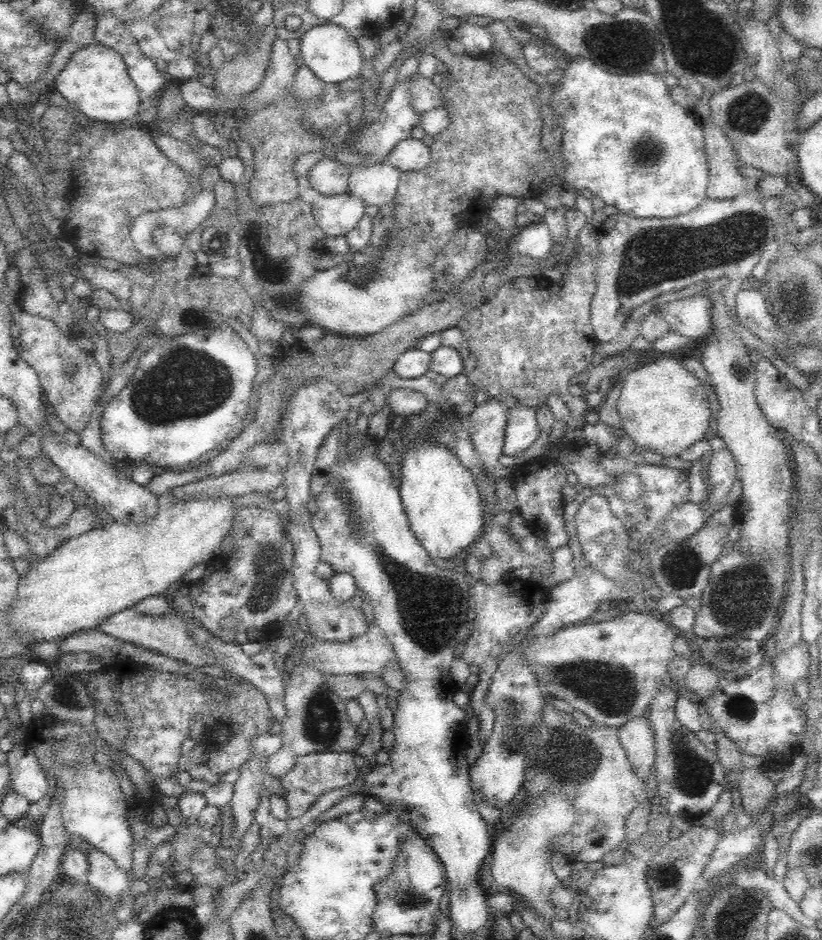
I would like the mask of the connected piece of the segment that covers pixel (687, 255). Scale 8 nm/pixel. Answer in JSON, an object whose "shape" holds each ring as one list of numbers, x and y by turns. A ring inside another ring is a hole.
{"shape":[[746,194,734,200,714,200,704,198,698,208,680,214,678,218,634,218,624,212,616,212,598,230,596,256,596,294,592,300,592,328,598,344,614,342,626,328,628,318,634,308,656,302,662,294,674,294,686,290,688,286,716,280,730,280,730,302,738,298,744,282,752,276,754,268,762,262,764,252,776,242,776,220,766,218,764,198]]}

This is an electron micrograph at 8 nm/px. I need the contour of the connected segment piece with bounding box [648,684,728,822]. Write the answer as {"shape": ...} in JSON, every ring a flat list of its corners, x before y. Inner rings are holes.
{"shape":[[658,686,654,700,648,710,648,722,656,740,656,780,660,806,666,808,668,816,680,816,688,822,708,814,718,798,728,792,728,772,718,764,716,752,706,750,706,746,698,740,696,732,690,732,682,726,676,716,676,686]]}

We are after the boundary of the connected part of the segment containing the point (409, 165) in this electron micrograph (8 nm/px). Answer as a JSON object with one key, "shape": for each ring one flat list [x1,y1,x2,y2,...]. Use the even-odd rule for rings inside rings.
{"shape":[[402,140,386,158,388,164,402,172,420,172,432,162,432,150,422,140]]}

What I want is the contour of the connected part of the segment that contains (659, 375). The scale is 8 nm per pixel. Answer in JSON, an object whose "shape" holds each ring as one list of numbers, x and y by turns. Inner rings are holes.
{"shape":[[662,358,630,368,622,382,618,398,622,428,636,446,662,454,664,458,680,456,686,448,704,440,712,412,708,394,698,378,682,366,682,360]]}

